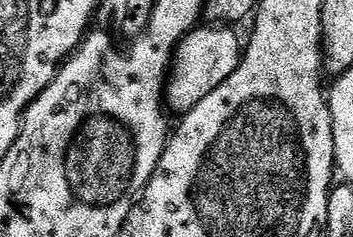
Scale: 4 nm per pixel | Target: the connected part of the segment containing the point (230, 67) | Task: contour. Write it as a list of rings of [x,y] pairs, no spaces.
[[[196,27],[178,45],[176,56],[172,62],[164,101],[171,110],[174,109],[178,115],[191,113],[200,103],[201,99],[206,99],[212,91],[222,86],[236,70],[242,61],[244,52],[243,42],[238,42],[238,37],[230,27],[210,27],[214,29],[202,29]]]

